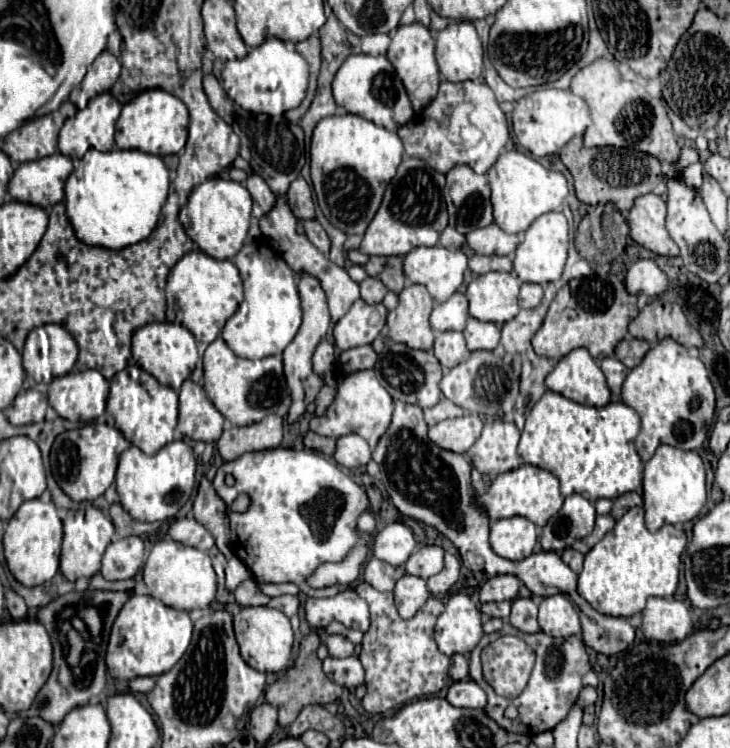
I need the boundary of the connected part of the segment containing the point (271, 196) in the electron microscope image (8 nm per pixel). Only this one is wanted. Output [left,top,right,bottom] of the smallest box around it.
[247,174,277,220]

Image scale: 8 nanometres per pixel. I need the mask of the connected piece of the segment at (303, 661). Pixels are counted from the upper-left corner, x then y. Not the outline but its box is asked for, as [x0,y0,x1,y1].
[265,632,343,728]

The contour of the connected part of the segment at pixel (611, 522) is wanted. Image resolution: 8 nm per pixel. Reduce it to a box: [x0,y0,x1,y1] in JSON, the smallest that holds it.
[583,514,615,548]

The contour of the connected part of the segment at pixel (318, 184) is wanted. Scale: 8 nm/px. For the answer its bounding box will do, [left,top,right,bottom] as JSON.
[310,114,403,236]

